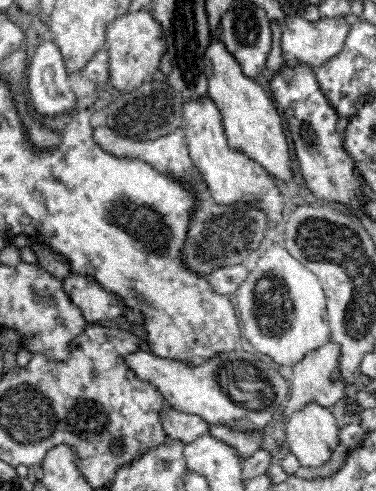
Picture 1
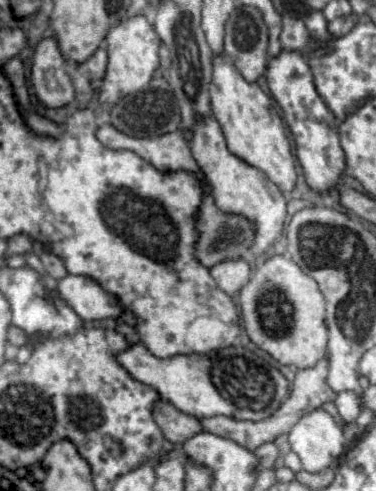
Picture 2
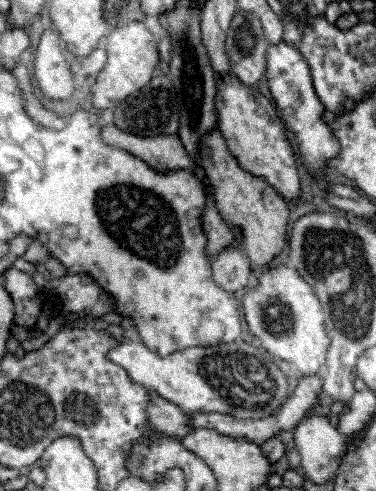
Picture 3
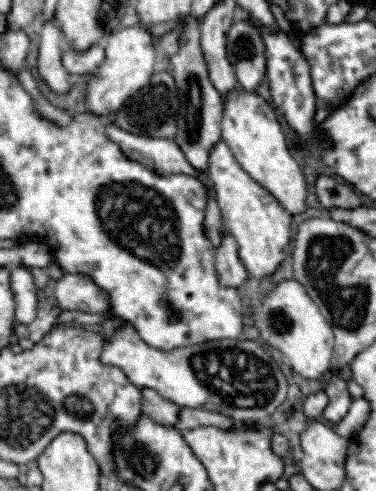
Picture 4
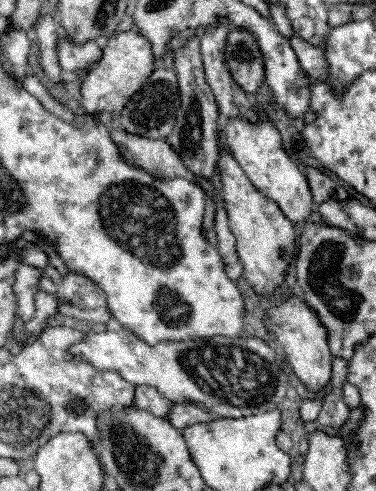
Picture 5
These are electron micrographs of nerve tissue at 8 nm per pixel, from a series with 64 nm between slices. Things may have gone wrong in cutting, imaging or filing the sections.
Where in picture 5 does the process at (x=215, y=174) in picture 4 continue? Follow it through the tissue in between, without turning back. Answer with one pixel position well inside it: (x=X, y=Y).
(x=265, y=235)

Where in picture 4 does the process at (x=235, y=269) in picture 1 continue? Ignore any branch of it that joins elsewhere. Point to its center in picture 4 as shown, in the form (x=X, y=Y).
(x=230, y=272)

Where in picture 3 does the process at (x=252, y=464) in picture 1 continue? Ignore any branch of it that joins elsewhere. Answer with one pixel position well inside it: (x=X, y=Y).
(x=274, y=450)

